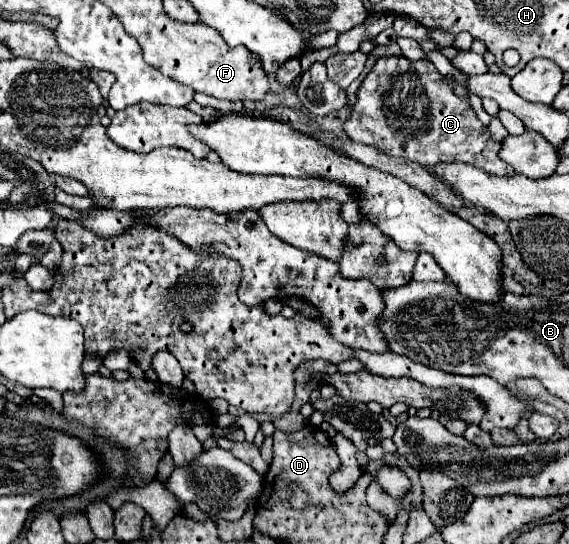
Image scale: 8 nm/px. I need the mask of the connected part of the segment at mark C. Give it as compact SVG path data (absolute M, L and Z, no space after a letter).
M378 58L370 74L362 80L356 92L356 104L342 128L352 142L362 142L378 152L408 158L422 166L466 162L484 168L488 174L514 174L514 170L498 158L500 142L490 138L488 128L478 120L470 104L454 94L452 84L442 82L442 74L428 58Z

